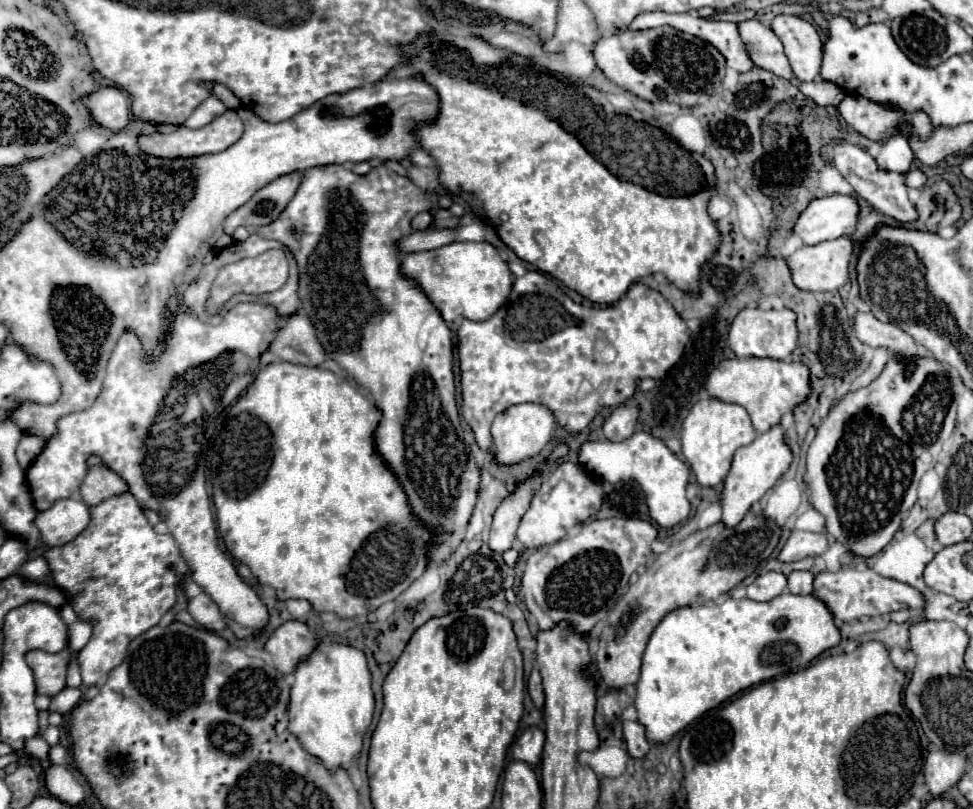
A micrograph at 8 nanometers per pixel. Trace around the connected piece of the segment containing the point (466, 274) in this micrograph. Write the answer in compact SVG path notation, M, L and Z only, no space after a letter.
M452 242L436 250L406 254L400 268L404 276L414 278L414 282L420 284L446 322L452 322L458 316L468 320L490 318L504 304L512 286L512 272L508 264L488 242Z

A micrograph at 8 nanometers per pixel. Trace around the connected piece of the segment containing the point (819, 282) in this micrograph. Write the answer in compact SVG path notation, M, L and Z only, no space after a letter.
M838 238L814 246L802 246L794 254L786 256L784 260L792 272L792 282L796 284L796 288L808 292L824 292L824 290L836 290L848 282L850 256L852 256L850 238Z

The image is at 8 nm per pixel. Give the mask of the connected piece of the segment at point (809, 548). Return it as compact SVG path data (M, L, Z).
M792 532L786 544L782 546L778 560L780 562L796 562L808 556L818 556L826 552L828 540L824 534L814 534L814 532Z

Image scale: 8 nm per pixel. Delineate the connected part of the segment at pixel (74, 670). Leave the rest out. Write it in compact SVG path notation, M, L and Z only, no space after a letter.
M78 652L72 654L70 664L72 664L72 666L68 666L66 686L80 686L80 684L82 684L82 678L80 678L80 666L78 666Z

